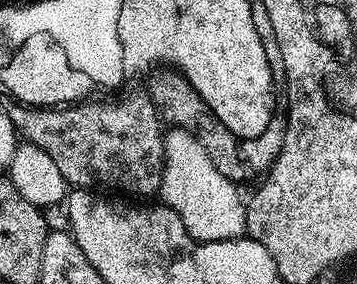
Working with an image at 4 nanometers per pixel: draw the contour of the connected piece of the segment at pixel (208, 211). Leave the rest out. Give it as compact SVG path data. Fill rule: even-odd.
M171 127L163 138L165 160L161 197L168 207L179 213L189 235L197 241L233 241L244 236L247 207L239 198L236 182L221 175L214 166L203 142L190 128Z

